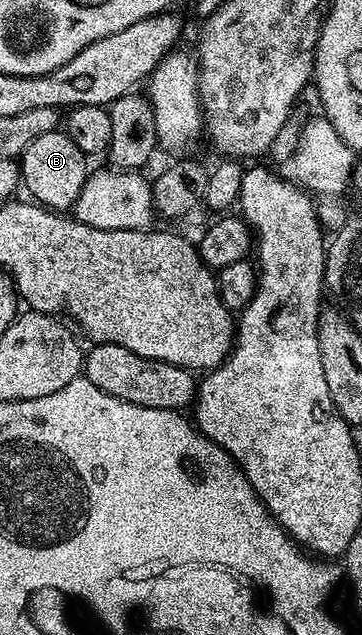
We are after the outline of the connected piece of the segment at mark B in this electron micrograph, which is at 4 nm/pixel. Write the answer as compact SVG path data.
M50 130L39 134L39 138L35 138L31 142L31 146L27 146L19 157L19 167L21 170L20 183L23 188L30 192L32 199L36 203L58 213L64 213L66 210L72 209L79 198L79 190L83 190L85 185L85 177L87 175L87 157L83 150L79 150L79 146L75 146L75 142L71 142L71 138L63 130Z

